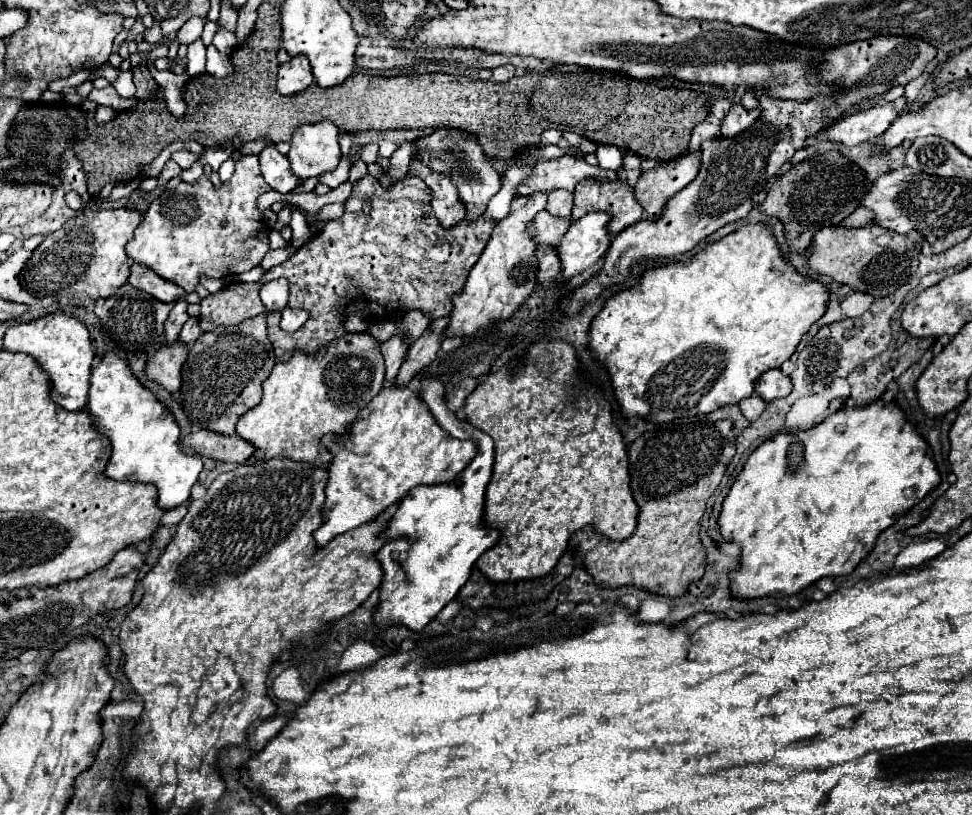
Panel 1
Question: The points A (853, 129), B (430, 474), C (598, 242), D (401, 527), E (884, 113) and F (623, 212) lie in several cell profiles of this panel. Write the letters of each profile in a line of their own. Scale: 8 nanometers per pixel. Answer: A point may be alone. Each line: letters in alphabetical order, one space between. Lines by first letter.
A E
B
C
D
F

